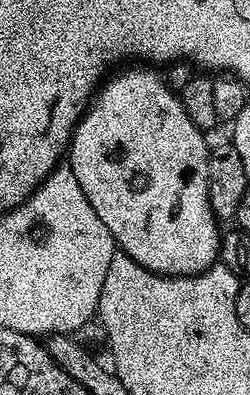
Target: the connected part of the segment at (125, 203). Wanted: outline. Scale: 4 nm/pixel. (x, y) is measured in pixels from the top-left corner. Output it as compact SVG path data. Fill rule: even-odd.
M141 67L135 68L134 71L121 71L114 79L109 77L104 80L103 86L94 94L87 110L77 120L77 125L73 129L73 141L69 144L67 152L67 165L75 173L75 181L79 181L79 189L83 189L87 201L91 201L91 209L99 213L99 221L107 225L107 229L113 235L113 242L120 250L130 255L139 265L154 271L156 275L198 275L218 262L221 250L222 232L217 231L219 220L213 213L212 204L209 203L211 143L205 140L208 139L206 132L200 131L195 121L187 117L187 109L183 109L180 94L169 87L166 76L160 70Z

